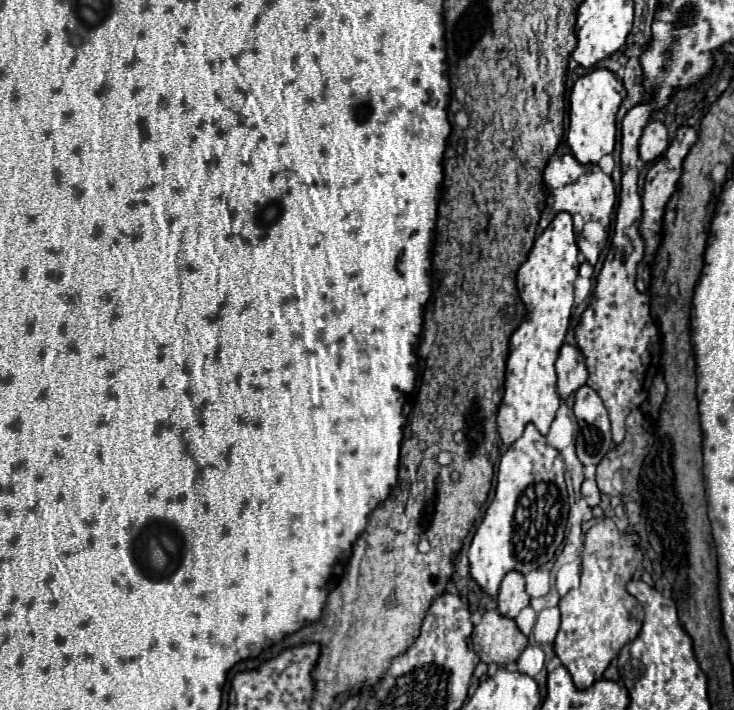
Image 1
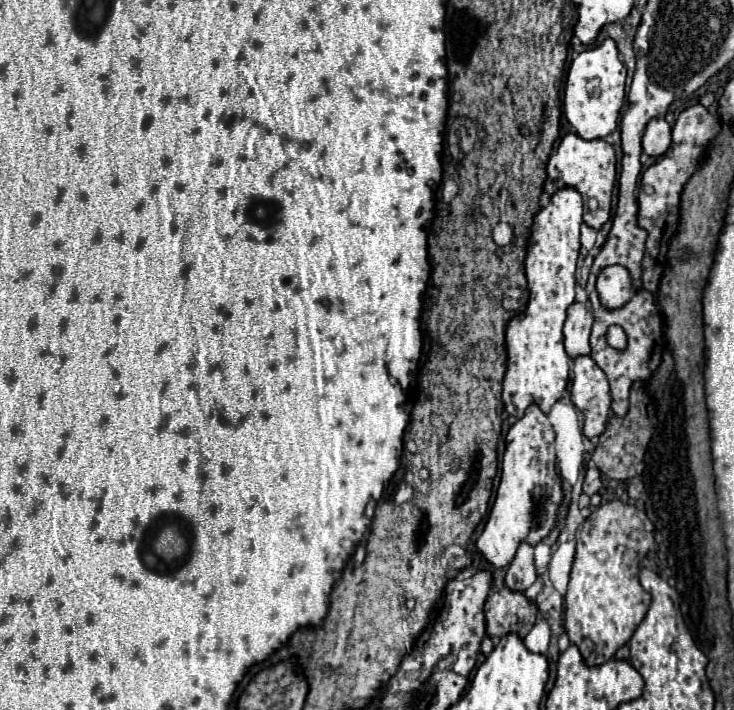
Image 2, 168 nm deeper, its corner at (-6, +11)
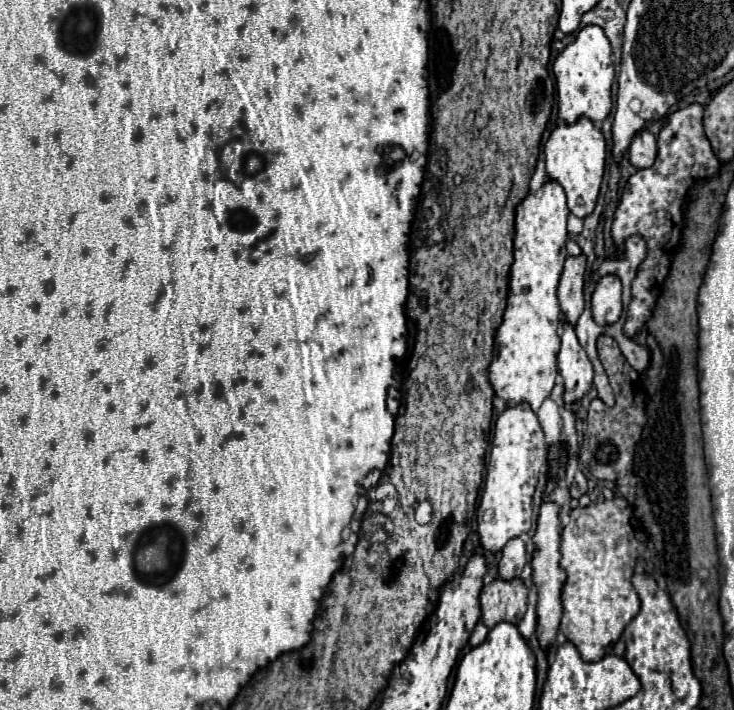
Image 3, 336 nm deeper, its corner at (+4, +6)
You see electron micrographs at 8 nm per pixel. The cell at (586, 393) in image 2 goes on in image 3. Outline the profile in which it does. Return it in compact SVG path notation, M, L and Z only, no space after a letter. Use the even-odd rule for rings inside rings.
M563 323L561 331L561 351L559 351L559 373L565 379L565 393L563 401L567 407L573 403L579 403L593 387L593 367L583 351L583 347L577 341L575 329L567 323Z

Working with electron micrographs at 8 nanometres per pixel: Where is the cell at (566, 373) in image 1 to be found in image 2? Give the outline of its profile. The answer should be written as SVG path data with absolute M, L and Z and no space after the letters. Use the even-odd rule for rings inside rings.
M573 302L567 310L567 320L565 320L565 350L571 358L589 354L589 334L593 326L593 308L591 302Z

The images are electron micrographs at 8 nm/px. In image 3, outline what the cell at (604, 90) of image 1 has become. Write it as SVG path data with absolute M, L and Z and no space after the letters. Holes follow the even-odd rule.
M597 25L583 27L575 41L567 45L553 63L557 81L557 105L559 117L565 123L573 123L579 117L589 117L593 123L601 123L611 111L611 85L615 79L615 67L611 61L611 45L603 29Z

